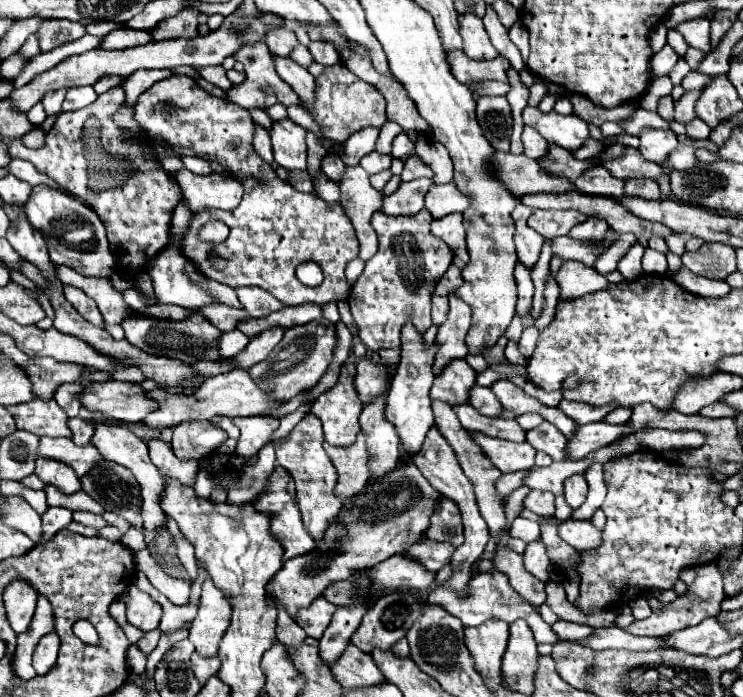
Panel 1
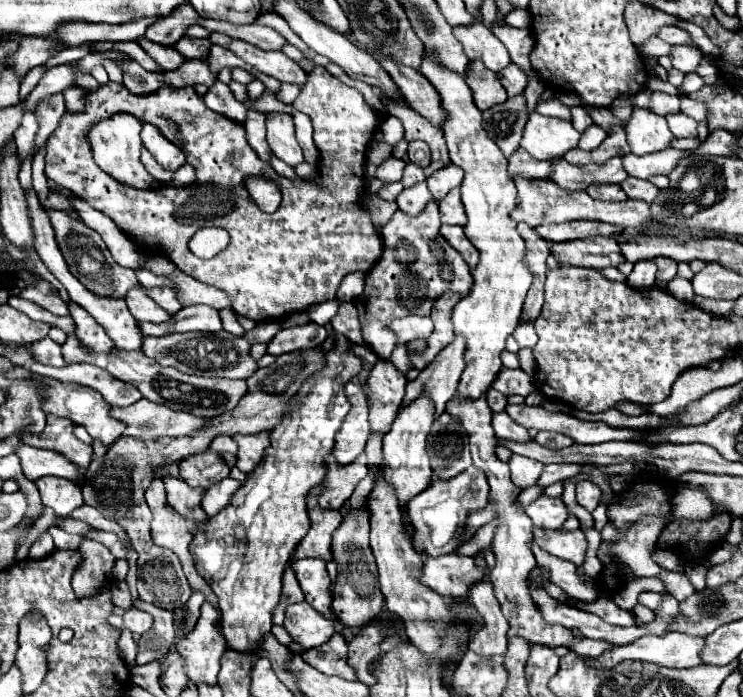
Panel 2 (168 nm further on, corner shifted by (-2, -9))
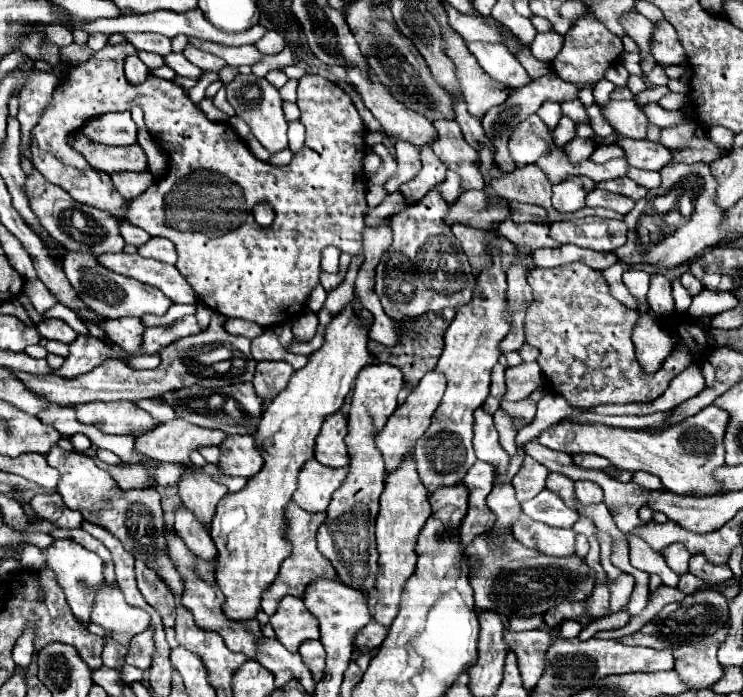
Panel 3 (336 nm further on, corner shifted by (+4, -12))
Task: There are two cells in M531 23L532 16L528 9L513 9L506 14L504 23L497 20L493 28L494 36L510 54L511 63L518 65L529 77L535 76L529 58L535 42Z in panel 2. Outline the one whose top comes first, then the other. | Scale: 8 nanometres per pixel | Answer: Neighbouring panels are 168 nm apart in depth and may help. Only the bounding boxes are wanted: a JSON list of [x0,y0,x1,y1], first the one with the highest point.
[[504,9,532,29],[493,20,535,76]]

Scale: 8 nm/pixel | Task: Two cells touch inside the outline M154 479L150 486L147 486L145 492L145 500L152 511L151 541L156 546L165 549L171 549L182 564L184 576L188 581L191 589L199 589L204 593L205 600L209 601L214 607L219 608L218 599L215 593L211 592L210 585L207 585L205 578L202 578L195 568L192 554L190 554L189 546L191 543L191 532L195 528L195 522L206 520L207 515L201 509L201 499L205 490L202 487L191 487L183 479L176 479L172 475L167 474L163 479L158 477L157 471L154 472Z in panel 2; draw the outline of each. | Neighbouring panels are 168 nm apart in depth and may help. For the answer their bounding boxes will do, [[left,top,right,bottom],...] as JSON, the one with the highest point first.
[[145,471,219,608],[162,474,207,523]]

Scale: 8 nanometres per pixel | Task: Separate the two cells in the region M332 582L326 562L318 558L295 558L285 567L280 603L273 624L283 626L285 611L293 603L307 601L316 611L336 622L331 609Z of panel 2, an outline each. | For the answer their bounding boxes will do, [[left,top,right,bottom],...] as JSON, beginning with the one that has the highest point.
[[289,558,336,622],[273,566,305,626]]

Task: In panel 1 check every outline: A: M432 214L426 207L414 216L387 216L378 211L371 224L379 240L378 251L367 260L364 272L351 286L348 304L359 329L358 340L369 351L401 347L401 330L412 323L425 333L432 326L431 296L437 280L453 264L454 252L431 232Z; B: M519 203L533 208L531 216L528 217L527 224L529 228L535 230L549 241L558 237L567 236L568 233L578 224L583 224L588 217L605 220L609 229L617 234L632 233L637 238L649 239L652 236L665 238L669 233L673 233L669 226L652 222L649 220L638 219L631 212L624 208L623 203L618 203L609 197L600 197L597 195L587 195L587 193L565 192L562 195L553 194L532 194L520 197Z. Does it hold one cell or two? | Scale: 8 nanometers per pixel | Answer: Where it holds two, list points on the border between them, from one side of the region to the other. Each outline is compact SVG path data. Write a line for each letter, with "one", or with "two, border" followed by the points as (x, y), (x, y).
A: one
B: two, border (533, 209), (573, 208), (588, 216)

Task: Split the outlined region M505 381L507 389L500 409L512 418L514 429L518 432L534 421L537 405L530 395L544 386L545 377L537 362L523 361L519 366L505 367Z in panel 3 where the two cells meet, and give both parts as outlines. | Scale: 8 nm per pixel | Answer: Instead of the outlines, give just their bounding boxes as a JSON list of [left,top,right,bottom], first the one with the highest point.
[[501,362,545,402],[501,396,537,432]]

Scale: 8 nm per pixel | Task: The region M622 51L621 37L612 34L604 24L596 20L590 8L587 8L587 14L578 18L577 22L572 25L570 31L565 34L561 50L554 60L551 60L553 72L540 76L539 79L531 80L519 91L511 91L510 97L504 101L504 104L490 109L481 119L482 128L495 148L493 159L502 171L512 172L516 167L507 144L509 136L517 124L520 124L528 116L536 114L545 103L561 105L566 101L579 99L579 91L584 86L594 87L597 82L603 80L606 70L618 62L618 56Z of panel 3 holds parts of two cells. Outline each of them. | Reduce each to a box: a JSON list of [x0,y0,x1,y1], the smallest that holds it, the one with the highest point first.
[[551,8,622,89],[481,71,580,172]]

